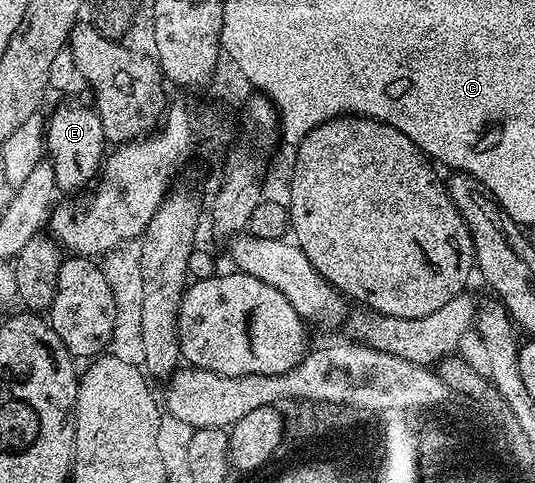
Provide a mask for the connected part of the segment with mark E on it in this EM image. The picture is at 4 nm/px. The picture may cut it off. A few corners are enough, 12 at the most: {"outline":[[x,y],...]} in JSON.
{"outline":[[98,112],[48,115],[45,154],[62,193],[89,188],[108,151]]}

